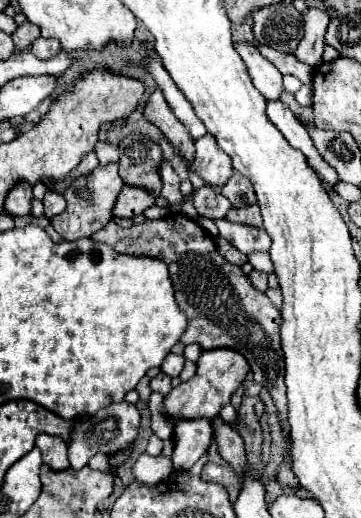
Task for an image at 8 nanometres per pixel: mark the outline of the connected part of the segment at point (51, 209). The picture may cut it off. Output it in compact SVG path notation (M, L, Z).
M48 191L48 193L44 195L42 203L44 203L44 217L48 217L48 219L60 215L60 213L66 209L64 197L62 197L60 193L56 193L56 191Z

